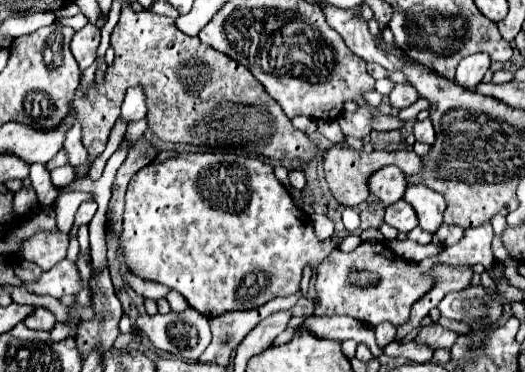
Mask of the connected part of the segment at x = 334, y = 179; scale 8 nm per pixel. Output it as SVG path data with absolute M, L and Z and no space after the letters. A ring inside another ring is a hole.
M336 144L332 148L328 148L324 152L324 170L326 170L326 184L332 192L332 196L342 204L342 206L358 206L362 204L368 194L366 194L366 176L370 176L370 172L376 172L382 166L388 164L396 164L404 174L414 176L422 170L422 160L418 154L414 154L412 150L400 150L400 152L386 152L386 150L372 150L372 152L356 152L350 150L348 146Z

